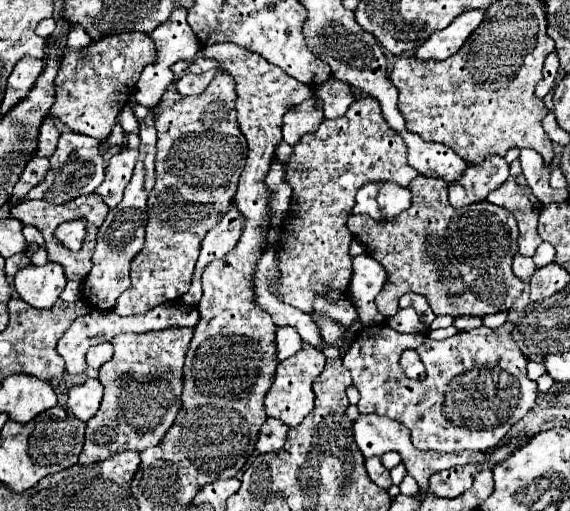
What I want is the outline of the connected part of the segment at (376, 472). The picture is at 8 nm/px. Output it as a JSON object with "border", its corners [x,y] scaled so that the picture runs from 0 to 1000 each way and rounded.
{"border":[[[658,892],[658,896],[647,896],[640,900],[640,912],[644,912],[644,924],[651,932],[651,939],[668,951],[668,955],[682,955],[689,943],[686,943],[686,932],[682,932],[682,920],[668,908],[668,896]]]}

